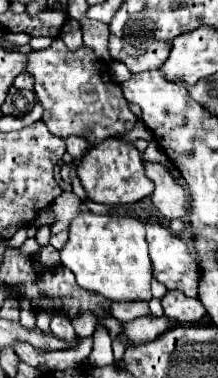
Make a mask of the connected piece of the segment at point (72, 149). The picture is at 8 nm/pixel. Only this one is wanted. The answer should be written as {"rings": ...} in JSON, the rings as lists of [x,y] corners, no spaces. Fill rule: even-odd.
{"rings":[[[67,136],[65,142],[67,142],[67,152],[73,158],[79,158],[83,154],[83,150],[87,148],[87,142],[83,138],[79,138],[79,136]]]}

